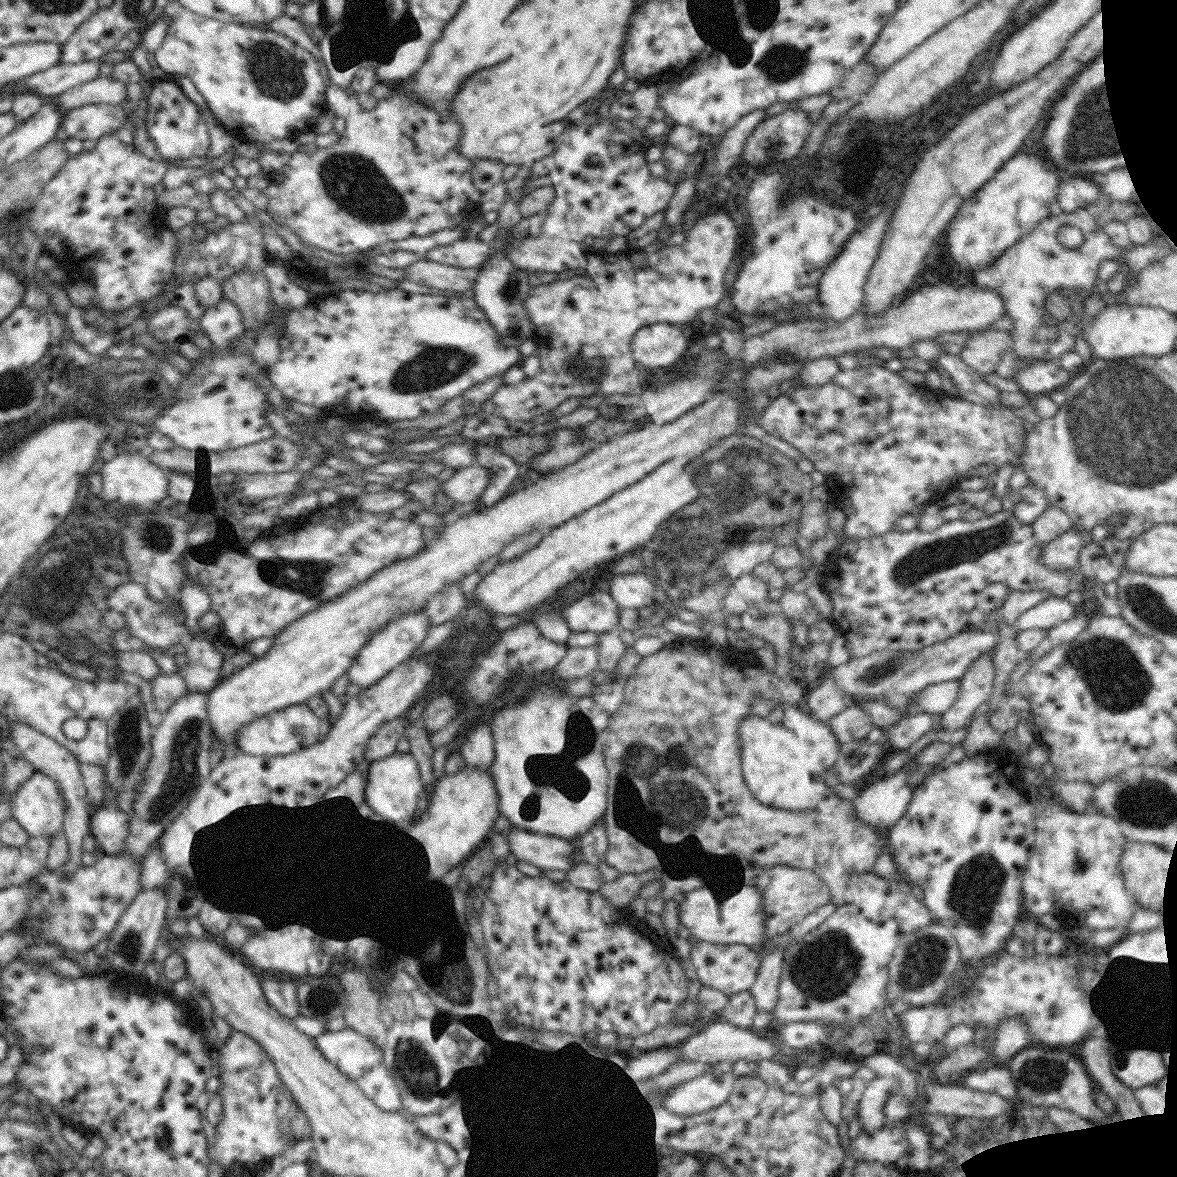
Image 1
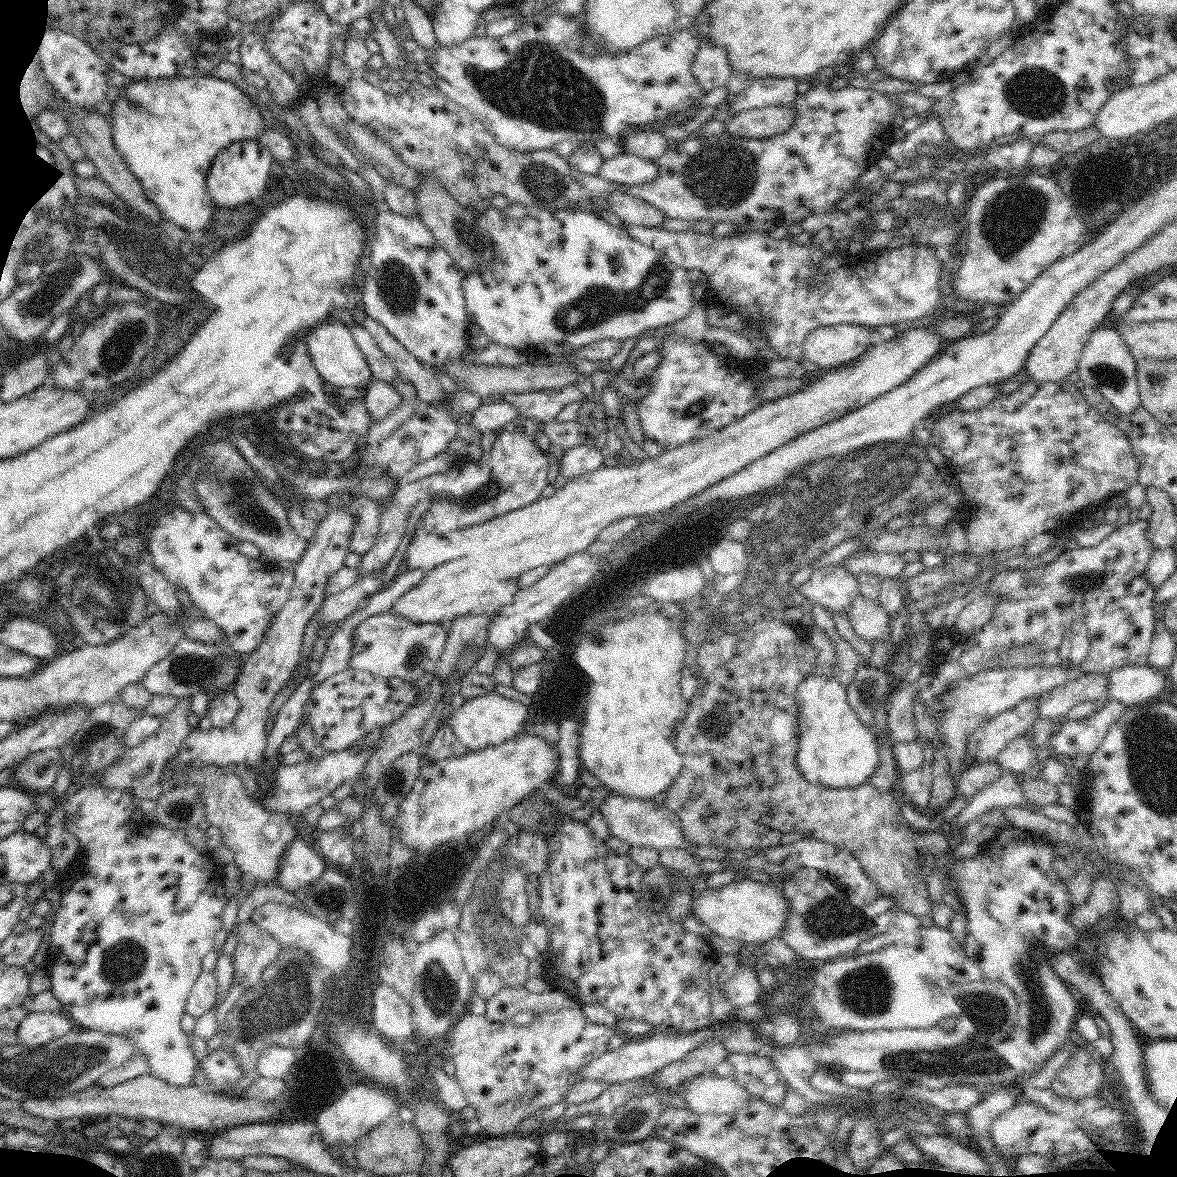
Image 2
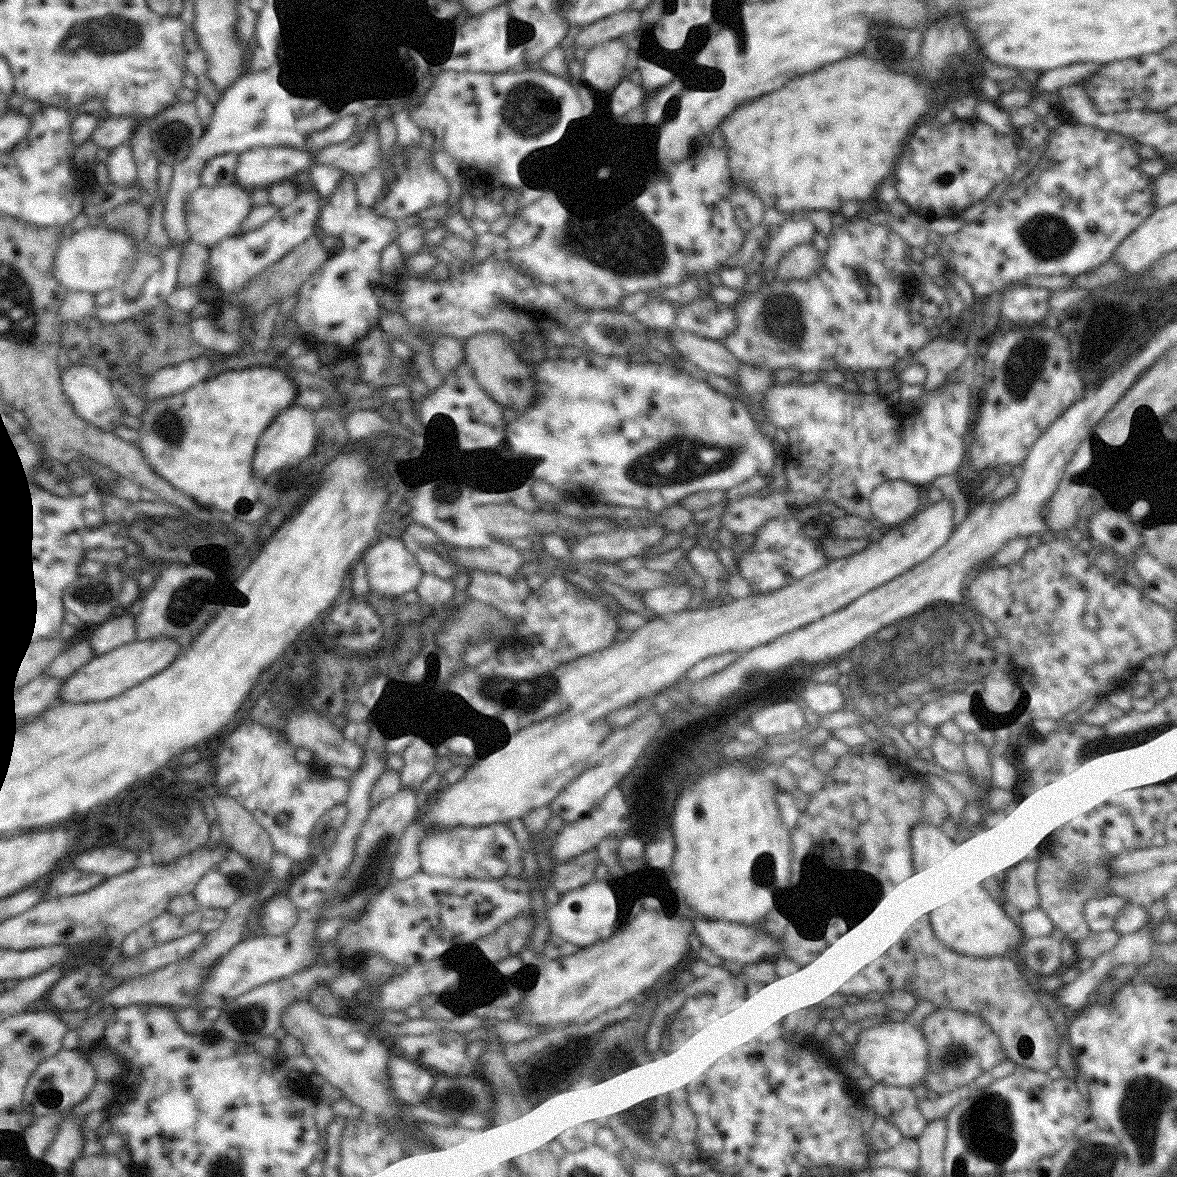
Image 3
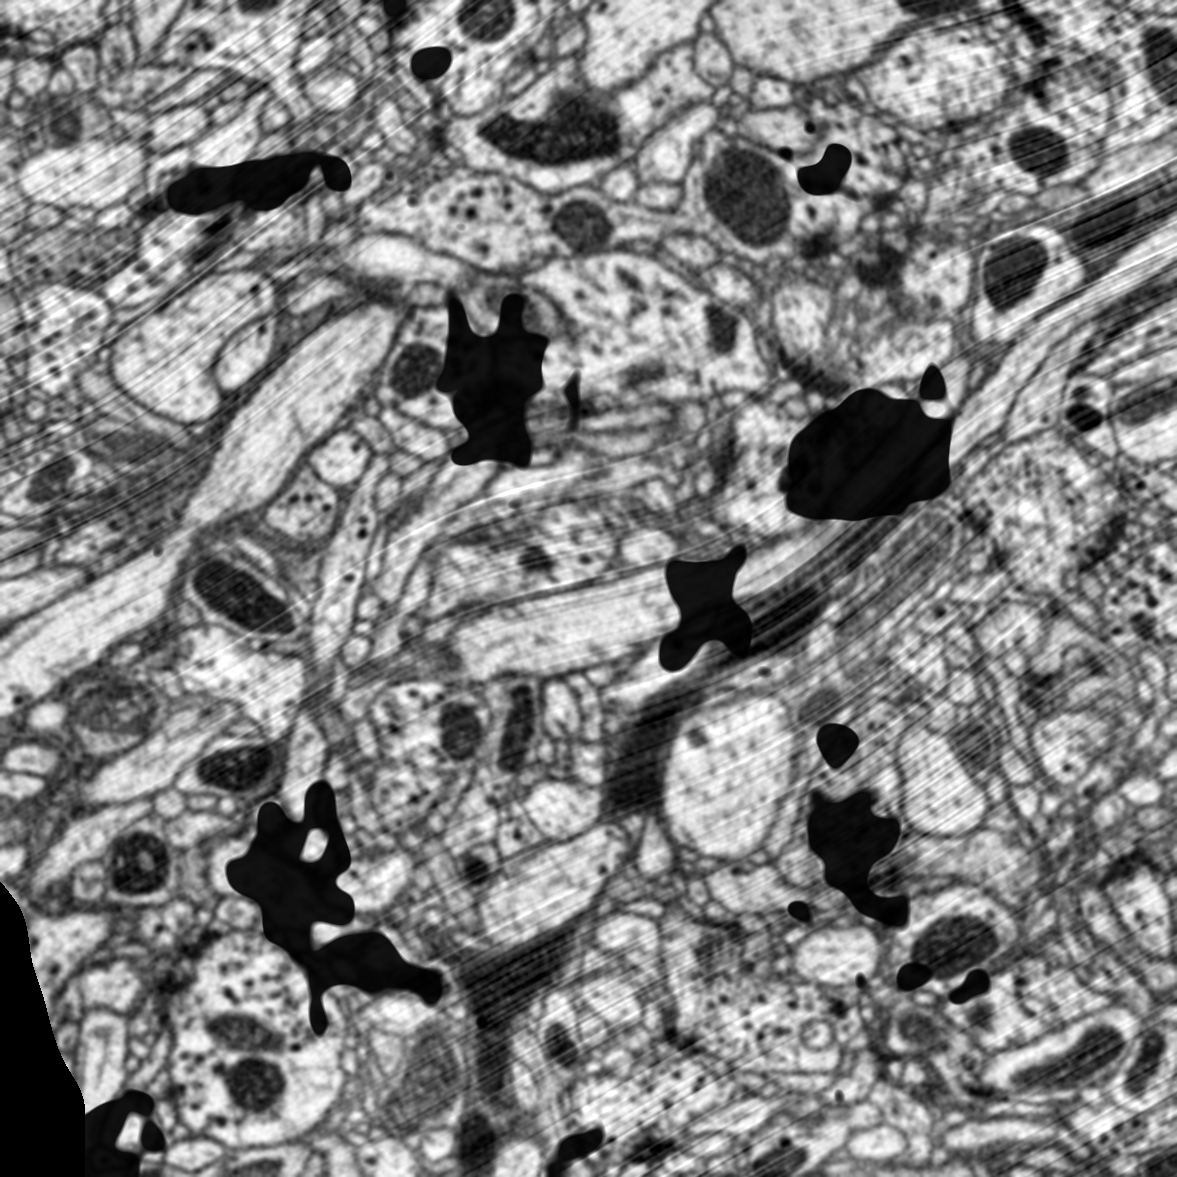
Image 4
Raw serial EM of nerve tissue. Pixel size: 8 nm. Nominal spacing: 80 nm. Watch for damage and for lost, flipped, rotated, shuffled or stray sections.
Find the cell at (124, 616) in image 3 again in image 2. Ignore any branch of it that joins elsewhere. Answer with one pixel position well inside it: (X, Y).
(29, 375)

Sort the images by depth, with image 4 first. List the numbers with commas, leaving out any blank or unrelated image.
4, 2, 3, 1

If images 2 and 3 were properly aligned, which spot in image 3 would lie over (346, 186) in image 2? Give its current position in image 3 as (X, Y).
(402, 412)

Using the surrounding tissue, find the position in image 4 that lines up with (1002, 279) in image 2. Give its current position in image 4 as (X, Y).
(998, 329)

